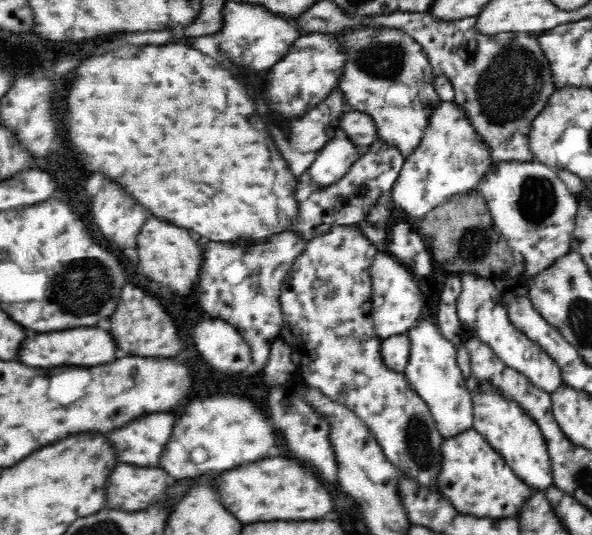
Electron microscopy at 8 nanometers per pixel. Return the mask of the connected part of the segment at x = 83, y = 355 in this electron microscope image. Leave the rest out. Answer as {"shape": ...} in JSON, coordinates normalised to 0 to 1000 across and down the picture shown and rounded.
{"shape":[[[133,611],[120,619],[96,619],[96,622],[69,622],[52,641],[46,641],[46,656],[39,656],[39,679],[56,686],[160,686],[174,679],[188,679],[198,671],[198,641],[181,615],[167,611]]]}

